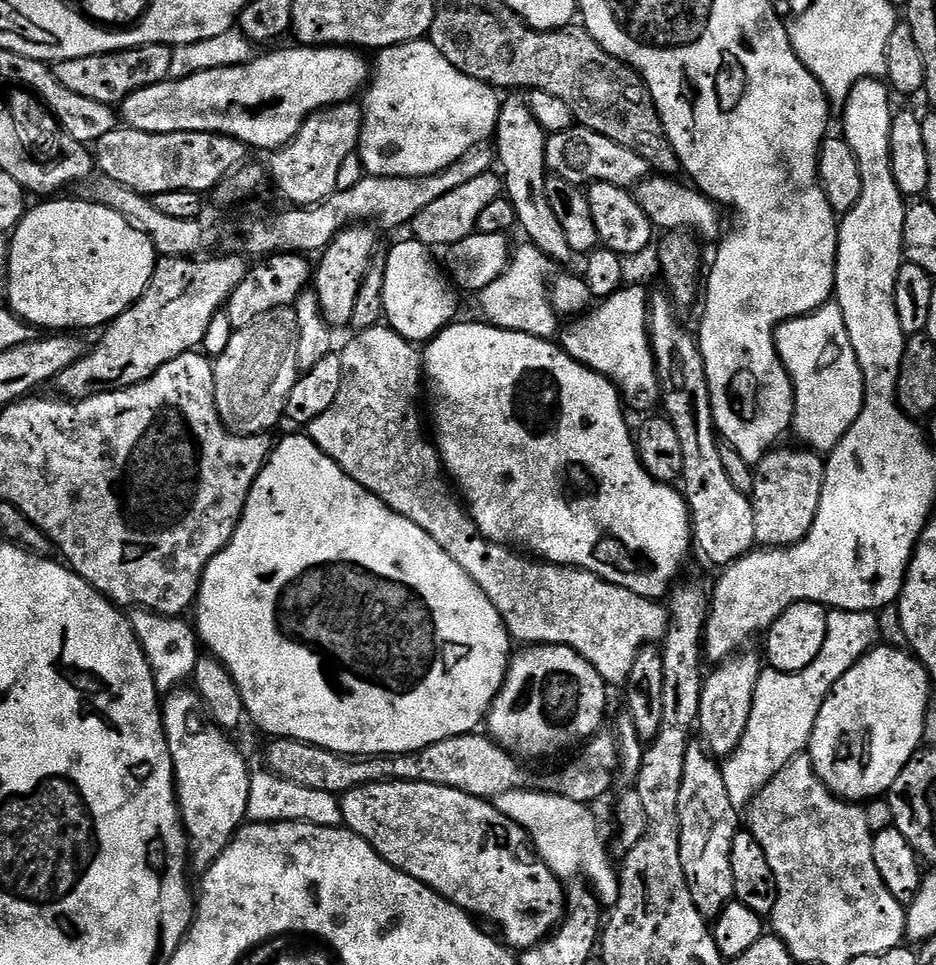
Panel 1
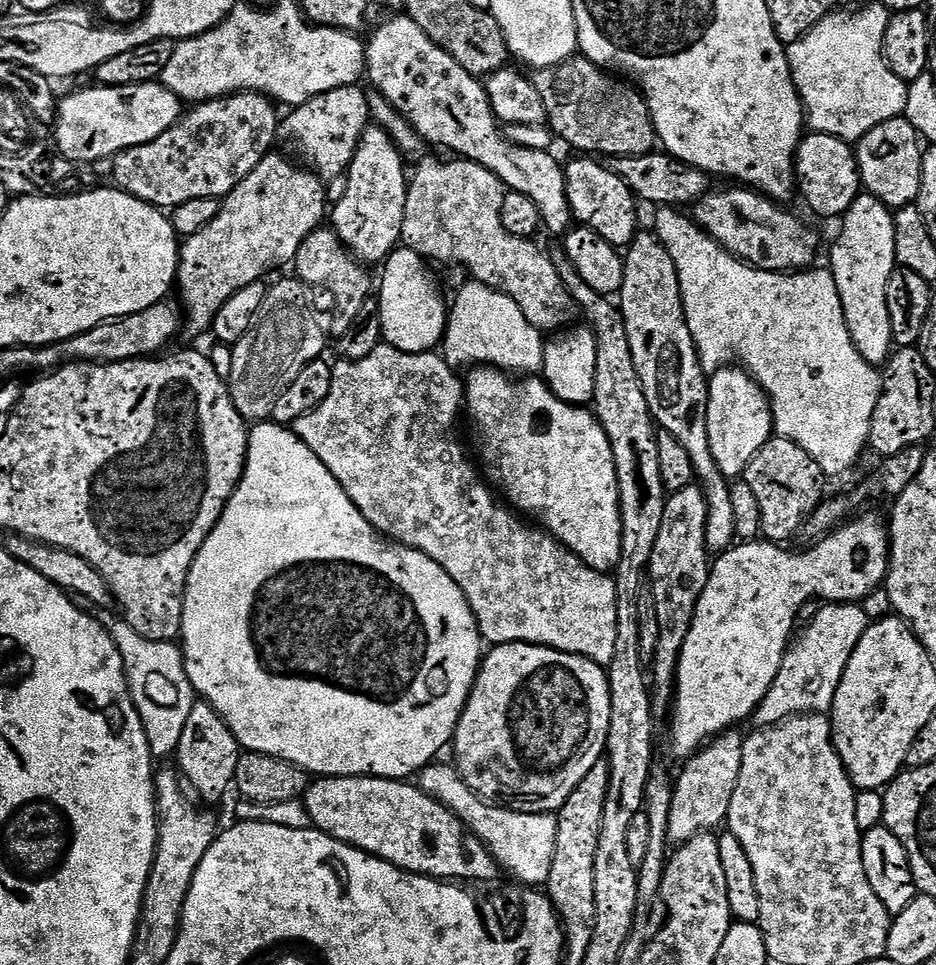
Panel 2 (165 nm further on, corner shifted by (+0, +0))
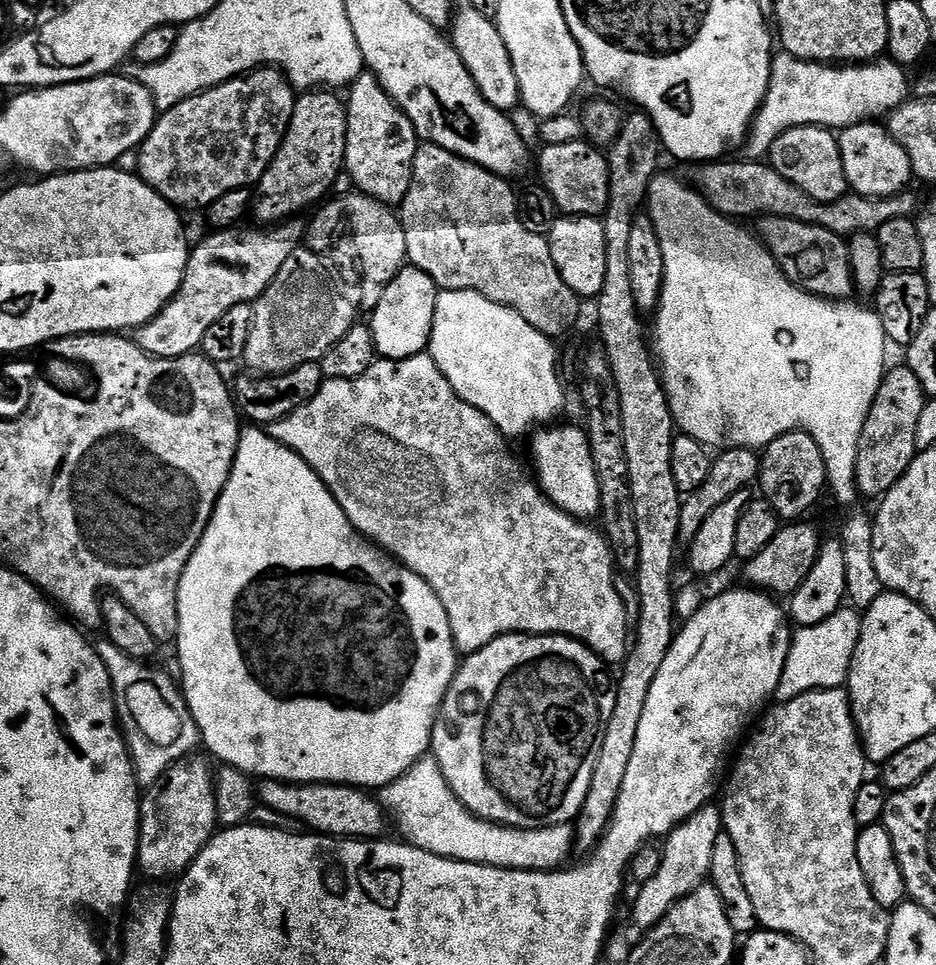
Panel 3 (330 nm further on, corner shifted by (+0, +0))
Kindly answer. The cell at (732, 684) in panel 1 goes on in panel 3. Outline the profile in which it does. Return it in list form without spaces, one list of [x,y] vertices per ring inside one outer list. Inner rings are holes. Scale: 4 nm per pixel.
[[[709,806],[698,809],[691,818],[677,824],[668,833],[662,844],[664,861],[662,866],[658,866],[658,874],[654,874],[650,882],[639,885],[640,893],[632,904],[631,923],[641,930],[654,927],[679,900],[686,898],[709,879],[710,858],[714,855],[714,842],[718,842],[718,834],[721,831],[721,809]]]

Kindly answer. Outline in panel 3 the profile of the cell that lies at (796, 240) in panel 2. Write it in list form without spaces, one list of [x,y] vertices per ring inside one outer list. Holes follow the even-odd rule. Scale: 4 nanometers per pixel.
[[[781,216],[759,217],[758,224],[760,243],[775,258],[776,265],[784,271],[784,277],[791,284],[796,284],[804,292],[822,296],[825,300],[847,301],[851,297],[848,295],[853,295],[852,259],[848,256],[845,237],[834,234],[822,226]]]

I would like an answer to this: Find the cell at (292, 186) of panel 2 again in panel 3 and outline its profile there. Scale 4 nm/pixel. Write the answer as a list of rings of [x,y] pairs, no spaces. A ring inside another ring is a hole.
[[[308,90],[297,95],[294,114],[290,118],[290,126],[284,135],[282,146],[270,162],[266,174],[262,174],[259,184],[254,188],[254,216],[264,226],[275,226],[299,217],[300,212],[307,210],[311,204],[319,205],[321,201],[332,191],[332,183],[338,178],[338,174],[345,171],[344,155],[346,154],[346,130],[348,129],[348,114],[346,104],[340,100],[332,90]]]

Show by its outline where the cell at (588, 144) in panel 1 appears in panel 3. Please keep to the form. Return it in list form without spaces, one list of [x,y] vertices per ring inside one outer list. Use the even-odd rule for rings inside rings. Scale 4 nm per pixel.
[[[724,158],[719,162],[701,163],[697,167],[700,169],[696,172],[696,180],[694,179],[694,187],[700,193],[703,200],[714,211],[721,212],[729,218],[741,218],[740,216],[753,216],[753,218],[781,216],[782,218],[794,218],[798,222],[822,226],[834,234],[851,238],[861,234],[874,234],[882,226],[886,226],[886,222],[890,222],[894,218],[902,218],[903,216],[912,218],[918,212],[918,204],[916,208],[916,196],[912,193],[912,190],[905,190],[898,196],[857,196],[849,194],[829,204],[823,204],[814,198],[810,198],[810,194],[798,190],[798,186],[794,186],[794,182],[786,182],[786,178],[782,178],[782,174],[778,174],[772,169],[771,163],[749,160],[747,158],[741,158],[741,160],[732,159]]]

